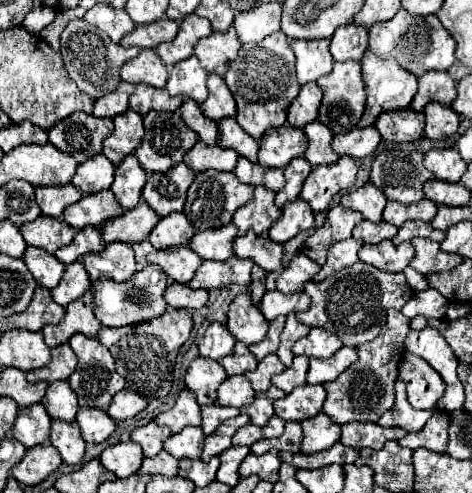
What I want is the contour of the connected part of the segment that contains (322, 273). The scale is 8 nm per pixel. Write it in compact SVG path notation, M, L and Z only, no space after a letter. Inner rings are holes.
M347 238L345 242L333 242L333 246L329 248L329 254L327 254L327 262L325 266L313 276L315 282L321 282L325 280L329 274L345 268L345 266L351 266L353 262L357 262L357 252L359 248L363 246L363 242L357 242L355 238Z

